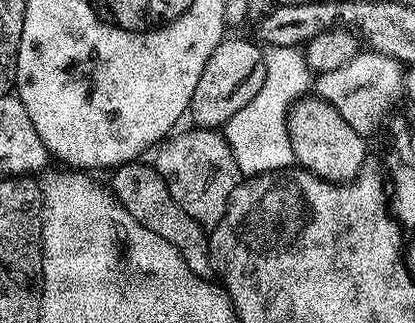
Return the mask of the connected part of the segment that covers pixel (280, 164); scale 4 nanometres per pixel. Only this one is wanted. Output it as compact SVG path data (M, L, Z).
M278 46L264 50L266 80L258 88L258 96L250 100L230 120L224 123L222 133L234 152L241 175L274 174L283 172L293 165L292 145L288 135L288 112L292 103L313 85L314 74L308 69L308 61L299 49Z

